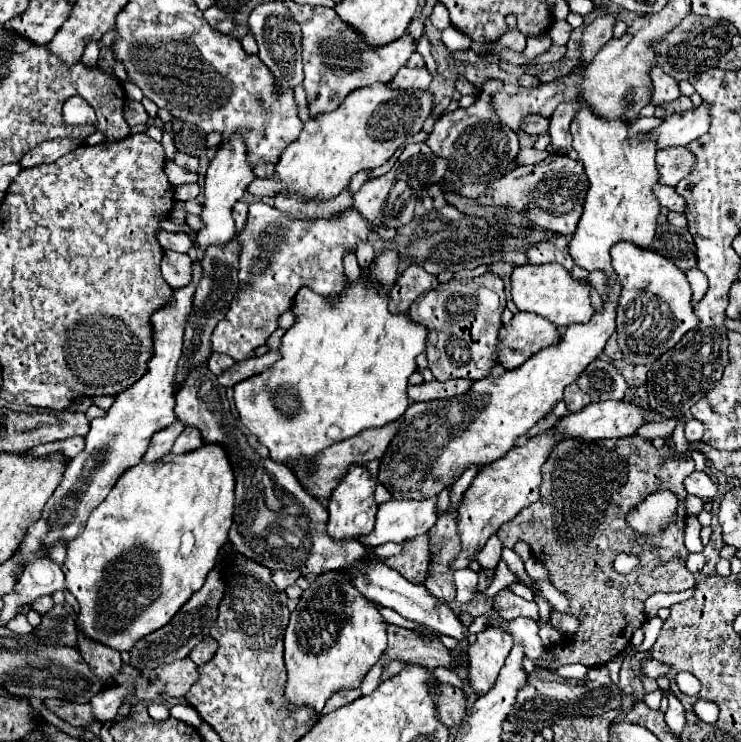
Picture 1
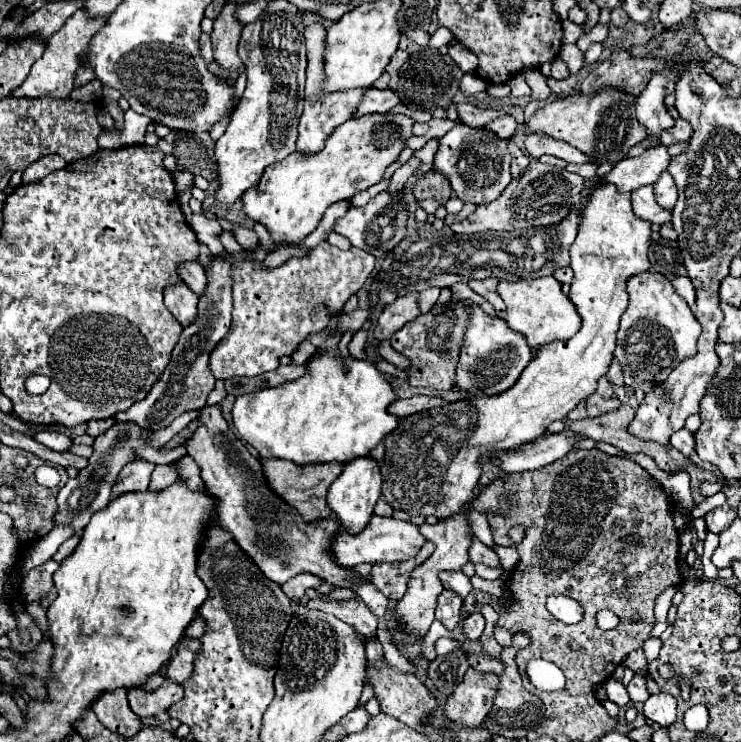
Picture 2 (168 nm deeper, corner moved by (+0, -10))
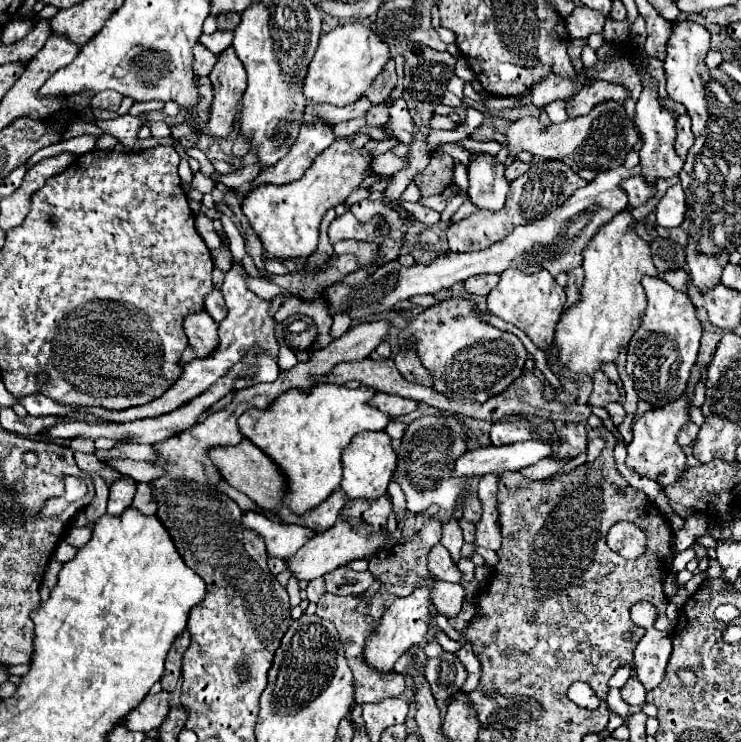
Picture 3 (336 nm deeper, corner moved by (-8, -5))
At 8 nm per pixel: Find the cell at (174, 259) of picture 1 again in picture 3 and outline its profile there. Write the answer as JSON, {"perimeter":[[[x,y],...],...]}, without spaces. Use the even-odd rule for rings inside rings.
{"perimeter":[[[202,309],[200,313],[190,313],[184,319],[184,331],[198,357],[206,357],[208,353],[212,353],[218,343],[218,323],[208,315],[206,309]]]}

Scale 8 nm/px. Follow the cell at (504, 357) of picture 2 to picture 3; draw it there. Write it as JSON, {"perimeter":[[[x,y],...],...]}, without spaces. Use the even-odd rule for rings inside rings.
{"perimeter":[[[450,297],[424,309],[400,333],[402,345],[408,339],[418,341],[418,355],[422,365],[434,377],[434,389],[450,399],[470,397],[486,401],[488,397],[502,393],[524,373],[524,363],[528,359],[528,351],[522,341],[516,335],[482,321],[476,313],[476,303],[466,297]]]}

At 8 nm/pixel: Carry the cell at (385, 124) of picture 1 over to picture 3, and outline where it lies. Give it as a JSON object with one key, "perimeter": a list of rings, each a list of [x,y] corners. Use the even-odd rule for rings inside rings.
{"perimeter":[[[336,137],[334,143],[320,153],[312,167],[294,183],[288,185],[258,185],[254,187],[244,203],[242,211],[250,219],[252,229],[262,239],[264,255],[280,257],[308,257],[318,245],[318,227],[324,213],[362,185],[372,173],[372,153],[368,149],[356,149],[350,137]]]}

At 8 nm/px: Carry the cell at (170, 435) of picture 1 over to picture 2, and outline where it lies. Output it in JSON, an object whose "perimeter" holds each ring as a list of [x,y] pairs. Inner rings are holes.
{"perimeter":[[[144,460],[138,462],[130,462],[128,466],[124,466],[112,486],[112,500],[126,494],[126,492],[142,492],[148,488],[150,482],[150,474],[156,466]]]}

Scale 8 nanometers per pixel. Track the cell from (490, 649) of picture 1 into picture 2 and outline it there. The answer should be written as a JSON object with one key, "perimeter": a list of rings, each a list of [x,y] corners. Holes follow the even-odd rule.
{"perimeter":[[[468,670],[464,682],[456,686],[454,694],[444,704],[444,716],[462,726],[482,726],[496,692],[496,674]]]}

